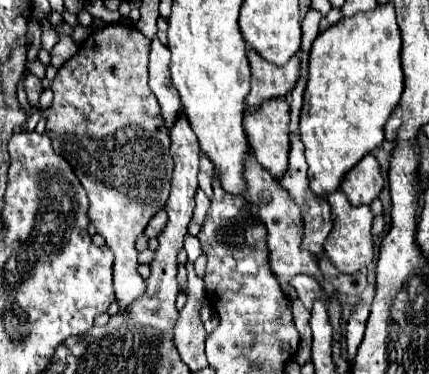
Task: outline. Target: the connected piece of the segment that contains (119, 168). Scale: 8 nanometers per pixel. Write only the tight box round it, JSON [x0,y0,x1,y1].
[42,23,174,311]

